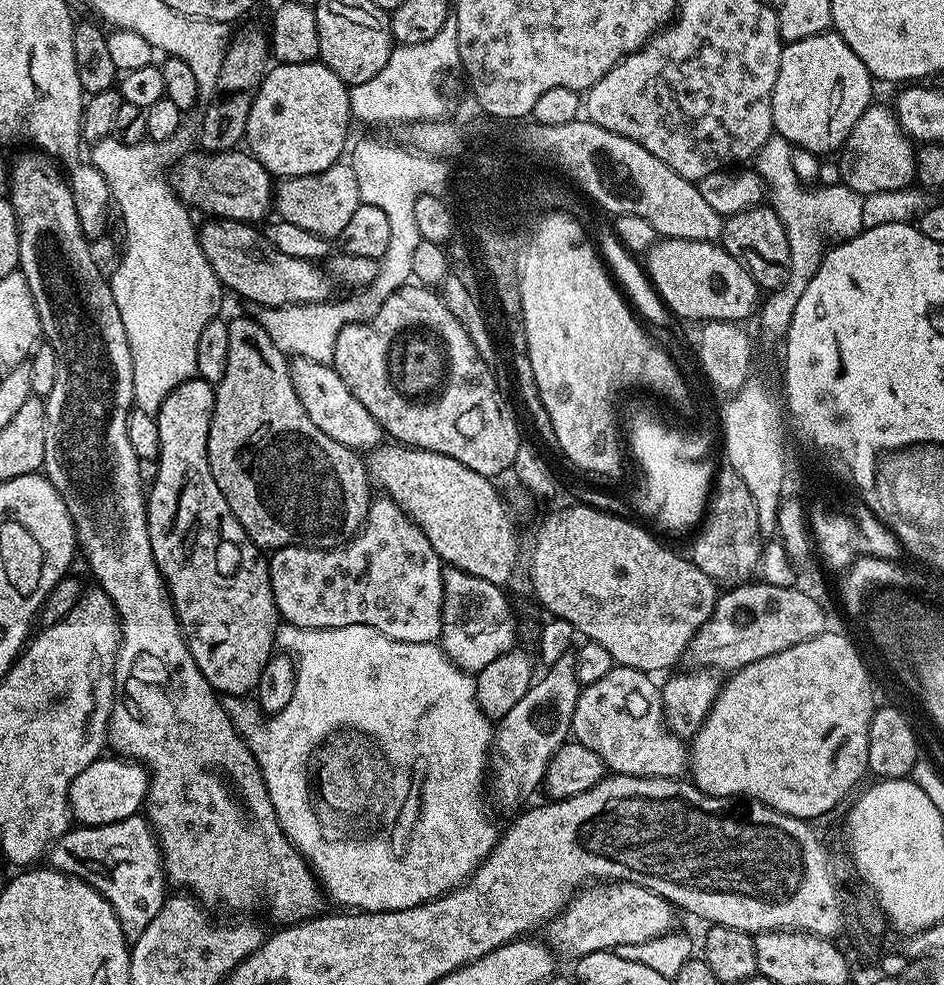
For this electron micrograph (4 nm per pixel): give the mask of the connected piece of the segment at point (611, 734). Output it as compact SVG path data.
M614 666L606 678L580 689L571 735L575 743L594 750L609 773L670 780L683 777L689 767L689 749L681 737L668 731L660 684L652 680L649 673Z

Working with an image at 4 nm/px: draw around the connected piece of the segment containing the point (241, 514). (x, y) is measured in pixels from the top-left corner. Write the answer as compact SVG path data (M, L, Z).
M243 315L231 317L228 320L230 358L226 358L226 374L222 374L222 382L215 385L216 401L208 435L208 465L214 474L214 482L218 482L218 490L222 490L222 498L226 498L226 506L230 506L234 518L238 518L242 530L246 530L246 534L253 540L257 548L261 550L297 546L301 548L338 548L342 544L347 544L364 527L364 521L368 518L368 505L373 499L374 492L370 487L365 457L357 449L342 446L342 442L334 442L334 438L322 434L322 430L318 430L318 426L314 426L310 414L306 414L302 402L298 402L298 390L294 390L289 357L285 356L282 350L278 350L278 346L274 346L267 330L258 321L251 315Z

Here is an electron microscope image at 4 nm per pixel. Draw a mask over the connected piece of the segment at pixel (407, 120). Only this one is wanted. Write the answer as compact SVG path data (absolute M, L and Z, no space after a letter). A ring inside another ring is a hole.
M449 22L434 34L426 42L407 45L403 49L404 56L400 56L399 51L392 51L386 66L374 78L369 78L361 84L351 85L348 97L350 98L350 110L357 121L361 120L364 124L404 124L403 126L415 126L421 122L429 120L443 120L448 108L444 101L444 92L440 89L440 79L444 76L447 68L456 68L460 62L458 54L458 30L455 23Z

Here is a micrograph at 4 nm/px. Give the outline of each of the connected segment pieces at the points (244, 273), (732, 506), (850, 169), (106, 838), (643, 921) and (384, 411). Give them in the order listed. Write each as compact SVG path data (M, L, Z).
M238 220L207 221L209 224L199 229L199 239L206 258L213 267L214 274L220 279L223 287L230 293L237 292L245 301L258 302L261 308L285 308L291 304L322 304L329 299L332 284L319 272L317 265L310 260L299 260L275 248L264 234L251 224L241 224Z
M724 466L715 473L710 503L707 505L702 527L695 536L690 559L698 566L698 570L702 570L702 574L715 580L717 585L743 584L751 577L748 575L752 571L757 571L762 551L758 510L746 482L742 482L742 478L732 468Z
M873 103L854 122L854 130L846 138L844 147L838 153L840 179L856 192L867 194L876 191L902 190L916 179L916 148L896 121L891 107L883 108Z
M137 814L93 828L73 827L52 845L46 860L57 872L76 876L98 890L98 894L110 902L124 936L130 942L137 940L142 930L154 922L154 914L162 910L166 899L164 859L160 857L156 834L143 815Z
M604 882L599 886L585 887L573 896L568 907L546 926L546 943L557 957L569 956L569 961L575 962L586 954L619 950L622 946L634 946L669 935L676 916L677 909L649 888Z
M409 282L398 291L390 294L390 298L387 298L386 302L383 303L382 310L379 310L372 320L347 324L342 330L342 334L338 334L338 342L334 346L335 358L332 360L331 367L335 368L336 373L342 378L342 382L346 382L350 394L354 394L354 398L358 398L358 402L362 402L362 406L366 406L366 410L370 410L370 414L374 414L380 427L393 441L414 448L425 448L427 452L446 454L458 462L462 462L462 466L466 466L478 474L497 478L496 476L502 475L504 471L507 473L511 469L515 454L518 453L518 448L522 443L520 428L516 425L515 414L508 409L508 404L504 401L504 396L500 393L495 378L492 377L491 371L493 369L479 356L478 350L475 349L474 343L470 340L470 336L462 324L450 314L450 310L444 305L444 296L436 292L439 291Z

